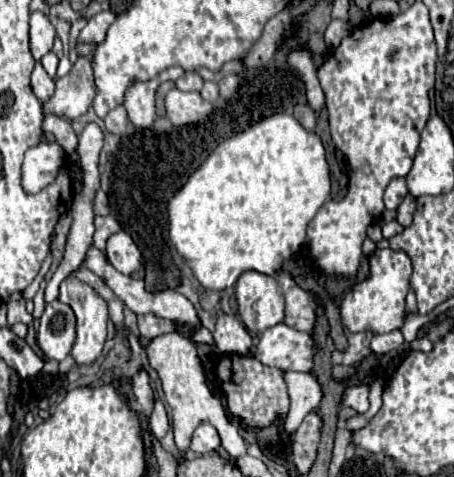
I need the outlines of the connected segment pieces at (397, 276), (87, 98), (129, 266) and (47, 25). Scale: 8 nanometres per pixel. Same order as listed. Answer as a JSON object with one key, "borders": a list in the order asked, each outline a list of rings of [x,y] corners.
{"borders":[[[[390,248],[374,250],[374,254],[370,256],[370,278],[350,288],[342,298],[342,324],[352,332],[370,330],[374,334],[386,334],[396,328],[402,328],[406,294],[410,290],[410,274],[412,264],[404,252],[394,252]]],[[[78,46],[78,62],[72,66],[70,74],[64,78],[56,78],[54,96],[42,104],[44,114],[58,114],[70,120],[87,113],[97,94],[90,58],[96,46]]],[[[116,232],[106,240],[106,256],[110,264],[122,274],[132,274],[142,266],[142,254],[138,252],[138,246],[126,232]]],[[[32,12],[30,16],[30,50],[36,60],[52,50],[56,28],[44,12]]]]}

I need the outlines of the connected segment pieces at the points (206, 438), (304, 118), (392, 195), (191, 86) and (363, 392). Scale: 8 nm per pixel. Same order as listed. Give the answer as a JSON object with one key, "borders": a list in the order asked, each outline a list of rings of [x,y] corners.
{"borders":[[[[202,422],[202,424],[194,430],[190,450],[198,452],[198,454],[208,454],[208,452],[218,450],[218,446],[220,446],[220,438],[218,438],[216,428],[214,428],[210,422]]],[[[296,104],[294,106],[294,118],[306,128],[306,130],[314,130],[316,126],[316,118],[314,118],[314,112],[308,104]]],[[[394,178],[386,192],[384,192],[384,204],[388,210],[396,210],[400,206],[400,202],[404,200],[404,196],[408,194],[408,188],[406,188],[406,178]]],[[[186,72],[182,78],[176,80],[178,90],[200,90],[202,88],[202,78],[196,72]]],[[[364,384],[354,386],[342,404],[352,406],[356,412],[366,412],[368,410],[368,394],[370,394],[370,386],[364,386]]]]}

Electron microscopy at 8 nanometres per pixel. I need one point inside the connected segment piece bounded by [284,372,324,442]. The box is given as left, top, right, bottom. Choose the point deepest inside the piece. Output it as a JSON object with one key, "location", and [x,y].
{"location":[305,391]}

